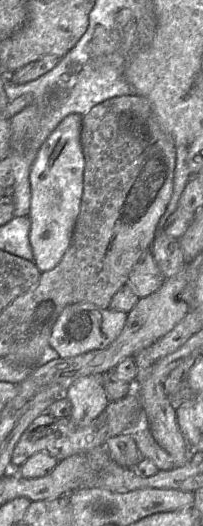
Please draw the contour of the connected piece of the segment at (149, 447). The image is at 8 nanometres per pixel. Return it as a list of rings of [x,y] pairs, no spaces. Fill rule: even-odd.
[[[146,416],[123,433],[133,437],[142,457],[151,460],[159,470],[168,471],[175,467],[171,456],[153,438]]]

